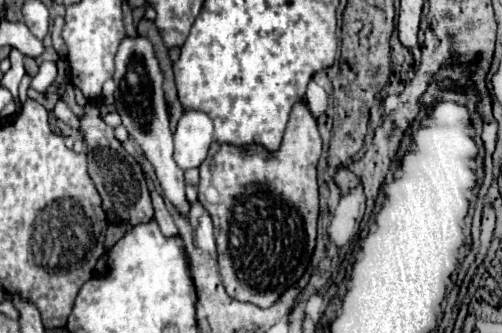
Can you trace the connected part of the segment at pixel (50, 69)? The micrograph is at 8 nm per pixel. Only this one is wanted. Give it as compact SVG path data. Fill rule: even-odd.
M42 62L40 64L40 72L32 80L32 86L38 92L46 92L46 88L56 80L56 72L58 72L58 68L56 68L54 62Z

